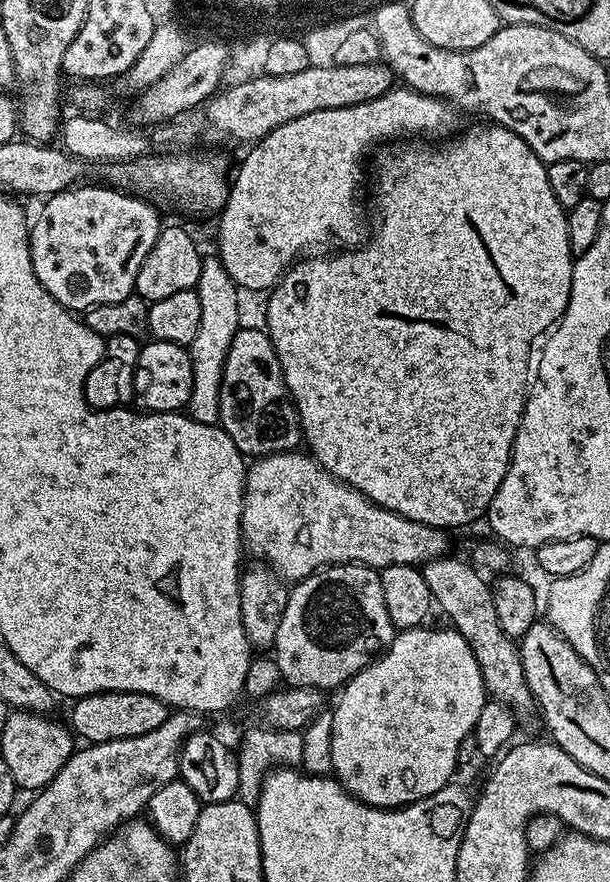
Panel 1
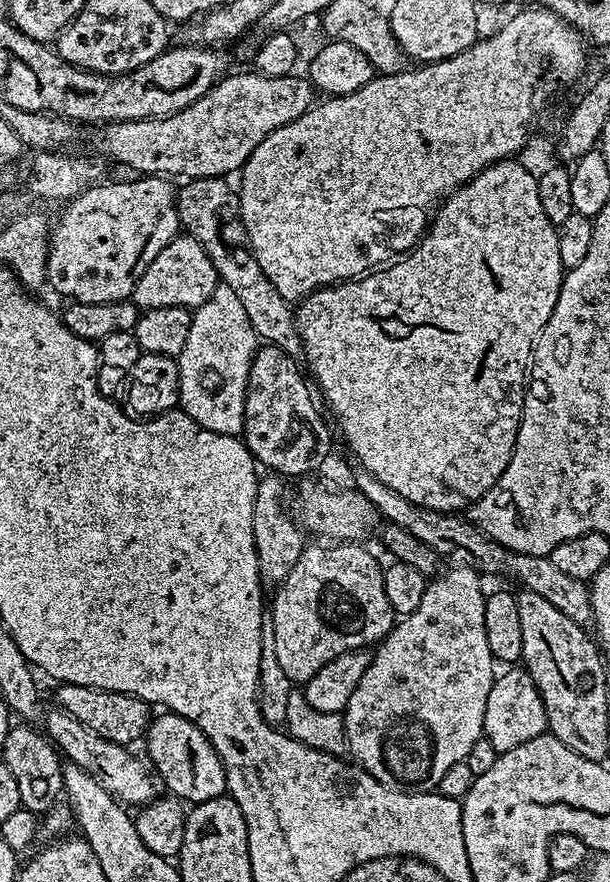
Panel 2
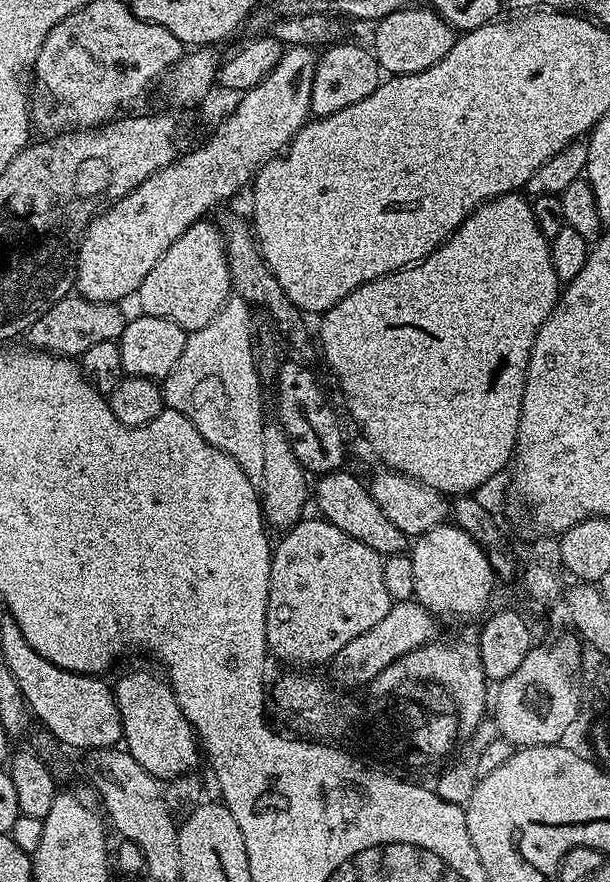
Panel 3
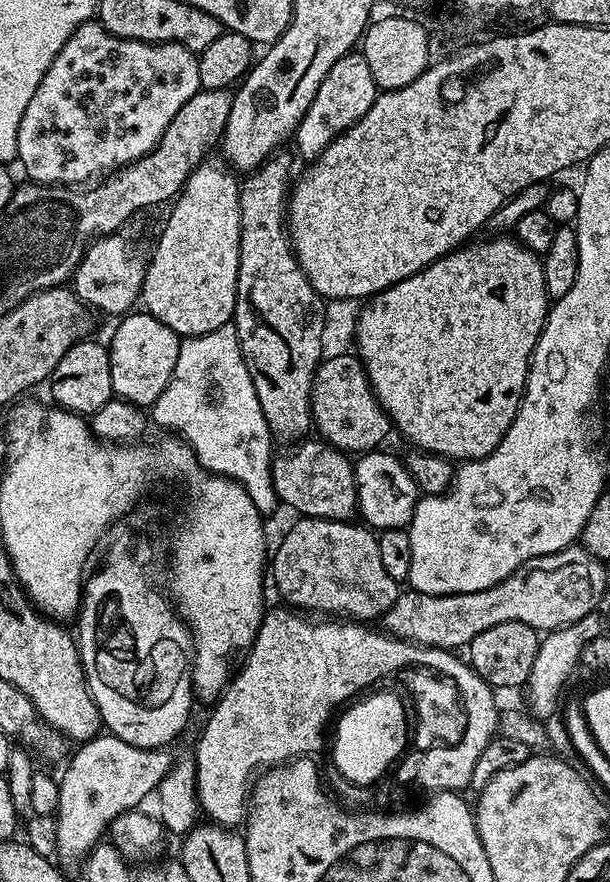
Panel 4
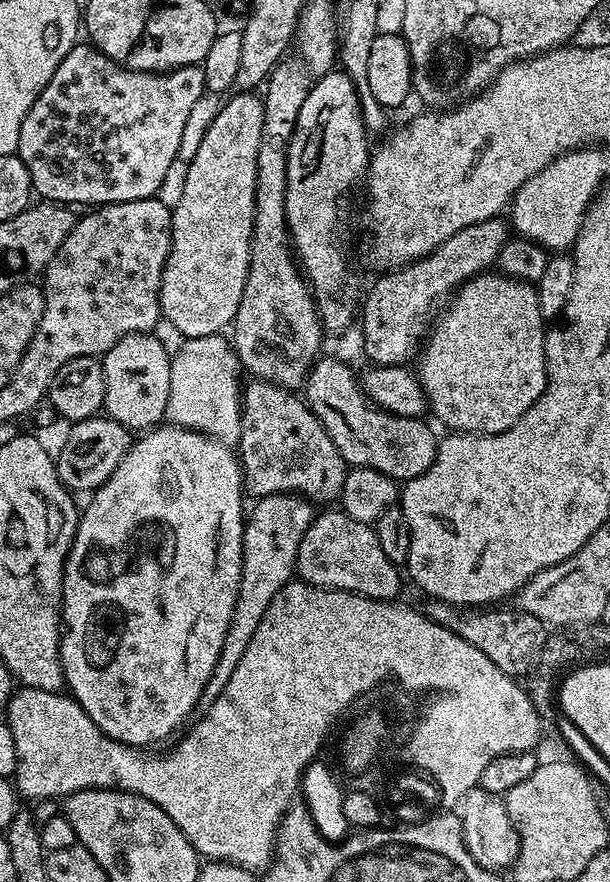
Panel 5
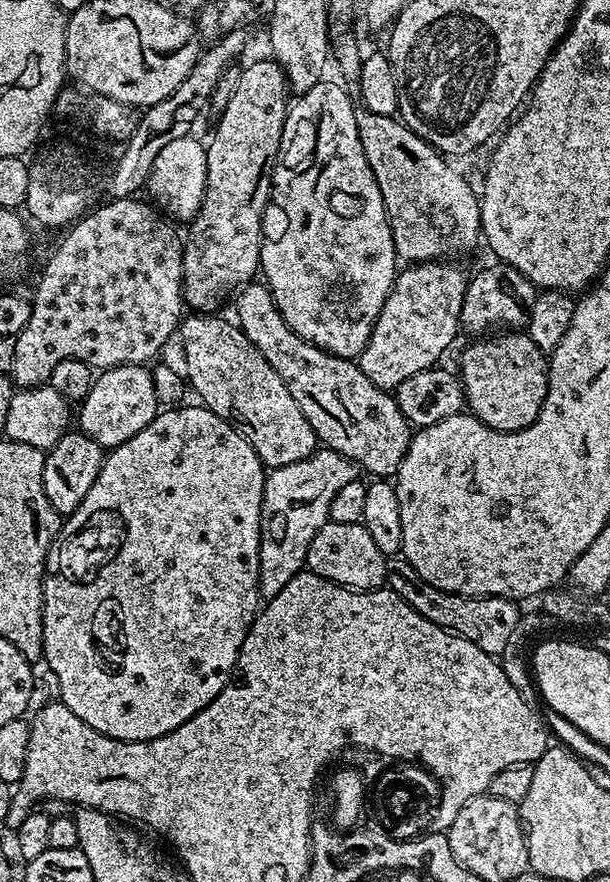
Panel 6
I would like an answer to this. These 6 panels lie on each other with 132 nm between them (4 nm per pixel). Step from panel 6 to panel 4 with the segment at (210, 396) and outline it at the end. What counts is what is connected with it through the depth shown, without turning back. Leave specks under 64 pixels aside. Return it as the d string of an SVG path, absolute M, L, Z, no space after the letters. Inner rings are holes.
M305 438L291 450L280 451L277 451L272 458L272 477L274 478L274 490L281 505L289 504L290 507L300 511L301 517L313 516L319 520L351 521L357 515L356 473L353 461L345 453L339 452L330 444L325 444L319 438Z

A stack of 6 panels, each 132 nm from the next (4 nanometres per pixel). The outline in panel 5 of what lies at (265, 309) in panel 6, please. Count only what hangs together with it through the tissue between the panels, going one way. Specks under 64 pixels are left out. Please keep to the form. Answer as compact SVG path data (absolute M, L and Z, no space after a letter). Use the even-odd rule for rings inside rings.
M326 356L317 359L308 369L302 396L312 413L322 422L326 434L330 434L345 465L378 470L397 482L407 482L418 478L418 474L426 474L436 457L438 443L438 436L432 433L427 419L382 412L364 393L351 366Z

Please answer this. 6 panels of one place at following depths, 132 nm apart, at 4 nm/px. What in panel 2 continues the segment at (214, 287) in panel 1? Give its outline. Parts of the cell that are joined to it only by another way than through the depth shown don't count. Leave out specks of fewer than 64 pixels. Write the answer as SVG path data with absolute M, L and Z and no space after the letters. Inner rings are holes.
M217 283L214 294L192 312L190 334L176 360L180 375L179 407L198 426L218 434L240 436L244 430L246 386L258 337L250 317L230 286Z

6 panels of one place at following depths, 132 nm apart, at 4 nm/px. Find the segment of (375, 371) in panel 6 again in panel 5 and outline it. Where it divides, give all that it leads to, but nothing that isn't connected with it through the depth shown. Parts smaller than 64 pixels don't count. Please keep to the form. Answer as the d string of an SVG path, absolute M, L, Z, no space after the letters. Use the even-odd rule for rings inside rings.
M491 216L482 222L474 222L474 226L458 230L421 260L380 274L362 300L364 352L369 356L369 361L372 364L407 365L408 359L417 355L425 339L426 329L433 319L432 307L439 300L447 301L460 285L473 276L487 273L496 263L498 250L502 250L509 239L509 221L500 216Z

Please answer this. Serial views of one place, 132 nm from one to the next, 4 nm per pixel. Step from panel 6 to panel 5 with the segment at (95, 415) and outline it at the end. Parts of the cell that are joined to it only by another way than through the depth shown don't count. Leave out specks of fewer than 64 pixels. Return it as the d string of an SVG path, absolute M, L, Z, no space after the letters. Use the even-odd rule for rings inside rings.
M135 332L123 338L104 353L106 394L103 411L114 422L130 430L151 430L165 419L166 402L170 398L170 348L152 332Z

